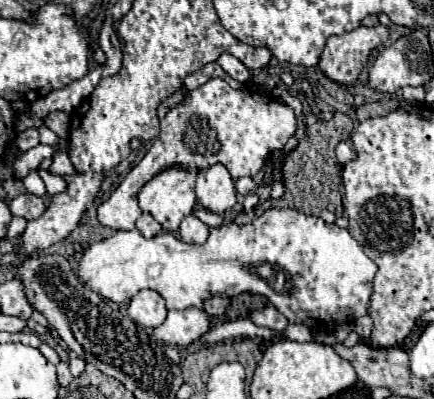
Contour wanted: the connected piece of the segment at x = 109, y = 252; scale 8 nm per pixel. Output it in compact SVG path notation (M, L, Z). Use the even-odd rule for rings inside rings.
M271 208L271 210L265 210L265 212L261 214L261 218L253 220L251 224L245 224L245 226L227 224L227 226L213 228L211 234L209 234L209 238L207 238L207 242L201 244L201 246L197 246L197 244L185 244L185 242L177 240L171 232L161 232L159 236L153 236L153 238L149 238L149 240L143 238L143 234L141 234L137 228L135 228L135 230L127 230L127 232L115 232L113 236L101 240L101 242L93 242L93 244L85 250L83 258L79 260L79 268L77 268L77 278L79 278L89 290L93 290L95 294L99 294L103 300L111 300L111 302L117 302L117 304L129 302L131 298L135 298L135 296L137 296L141 290L145 290L145 288L159 292L159 294L165 298L169 310L201 308L203 300L207 300L207 298L211 298L211 296L237 296L237 294L241 294L241 292L253 292L253 294L261 294L261 296L269 298L269 302L275 304L275 308L277 308L283 316L287 316L289 324L305 324L307 328L311 328L311 320L313 320L313 324L319 324L319 326L323 326L325 330L329 330L331 326L345 324L345 322L349 322L349 318L351 318L351 320L357 320L357 318L361 318L361 316L365 316L365 314L369 312L369 302L371 302L371 292L373 292L373 278L375 278L375 274L377 274L377 264L363 252L363 246L361 246L357 240L353 240L351 234L349 234L347 230L339 228L337 224L327 224L327 222L323 222L323 220L317 218L317 216L307 216L307 214L303 214L303 212L295 210L295 208ZM265 262L271 264L273 268L277 268L277 292L275 292L275 290L269 286L269 282L263 280L263 278L257 274L257 270L255 270L257 266L261 266L261 264L265 264Z

